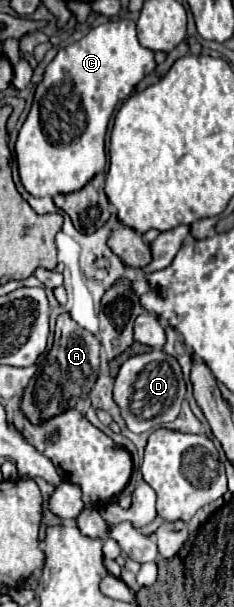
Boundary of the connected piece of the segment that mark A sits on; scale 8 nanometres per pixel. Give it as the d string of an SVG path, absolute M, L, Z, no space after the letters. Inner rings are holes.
M61 314L55 326L53 348L45 356L45 368L41 366L39 372L41 378L35 380L37 390L33 390L33 394L25 394L21 402L23 416L35 426L75 408L89 396L99 374L99 340L91 332L83 330L71 316Z

